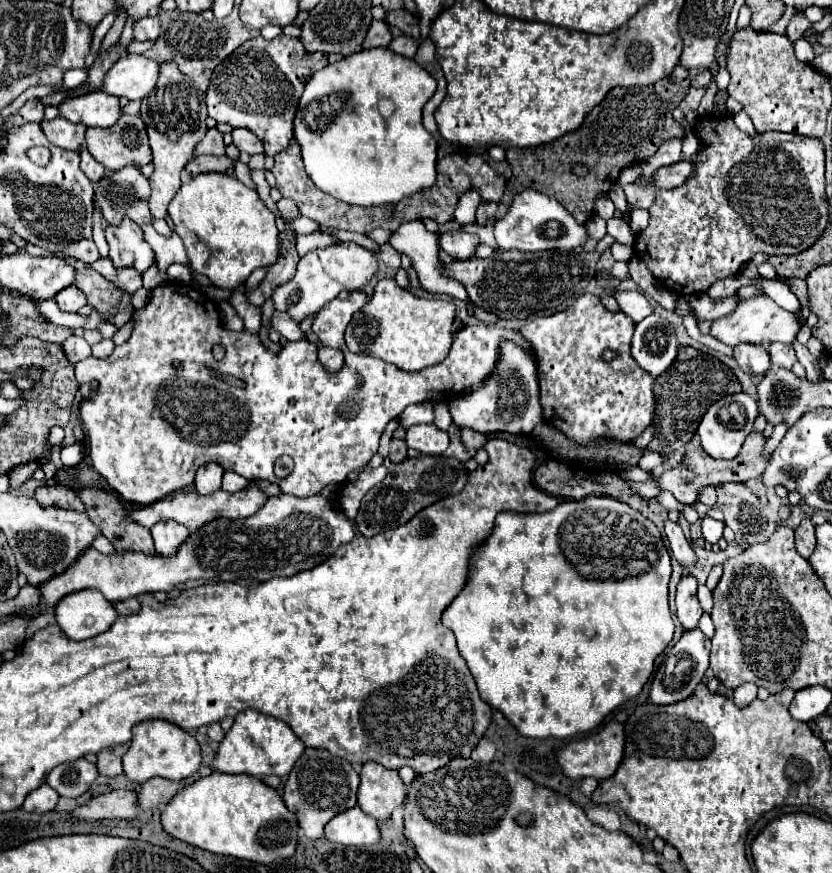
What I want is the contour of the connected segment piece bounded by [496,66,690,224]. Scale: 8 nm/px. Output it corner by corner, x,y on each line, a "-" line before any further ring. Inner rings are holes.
676,66
670,76
658,80
656,84
612,88
606,98
592,108
578,130
564,134
554,142
534,148
506,148
506,160
510,162
514,176
506,184
496,216
502,218
504,212
508,214
512,198
520,194
520,190
536,190
556,198
580,224
588,222
594,212
594,200
612,188
622,168
650,158
664,140
680,138
684,134
678,122
674,122
672,110
686,96
688,88
688,70
-
578,162
586,164
590,170
584,180
572,176
572,164

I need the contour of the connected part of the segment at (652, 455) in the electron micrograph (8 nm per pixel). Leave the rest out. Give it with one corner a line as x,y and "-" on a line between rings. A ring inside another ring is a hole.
644,448
638,466
640,466
642,470
646,470
646,472
652,472
652,470
658,470
658,466
660,466
662,462
664,462
664,460
662,460
662,456
660,456
658,452
652,452
652,450

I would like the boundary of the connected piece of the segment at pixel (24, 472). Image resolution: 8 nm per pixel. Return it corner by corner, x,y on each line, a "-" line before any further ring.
26,462
22,466
16,466
8,472
8,478
10,478
10,488
20,488
24,484
24,480
28,480
34,470
38,468
38,462

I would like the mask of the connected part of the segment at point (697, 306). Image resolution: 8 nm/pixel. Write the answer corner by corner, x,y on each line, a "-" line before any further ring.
692,294
686,297
691,308
696,314
698,324
704,320
716,320
724,314
730,314
736,308
738,298
728,298
728,300
712,300
708,294

